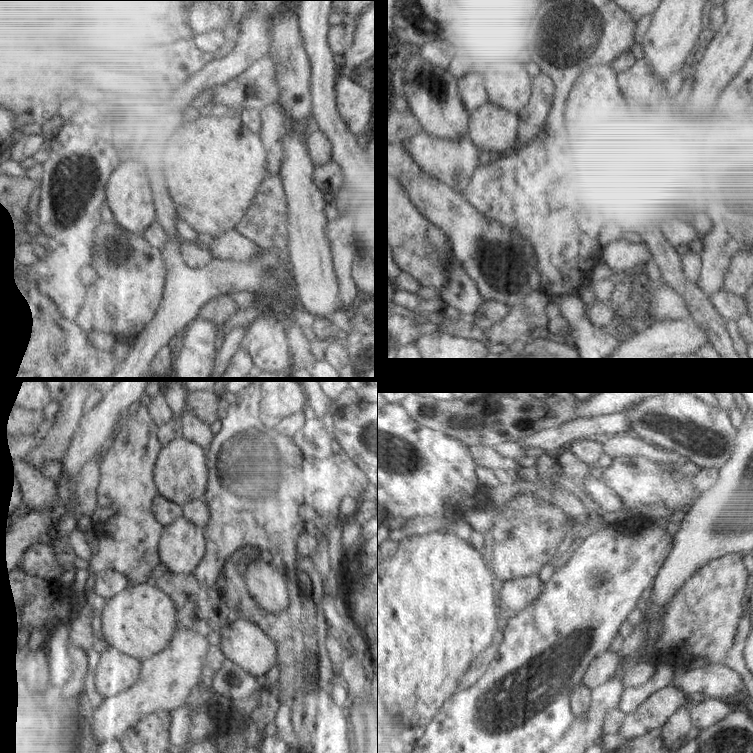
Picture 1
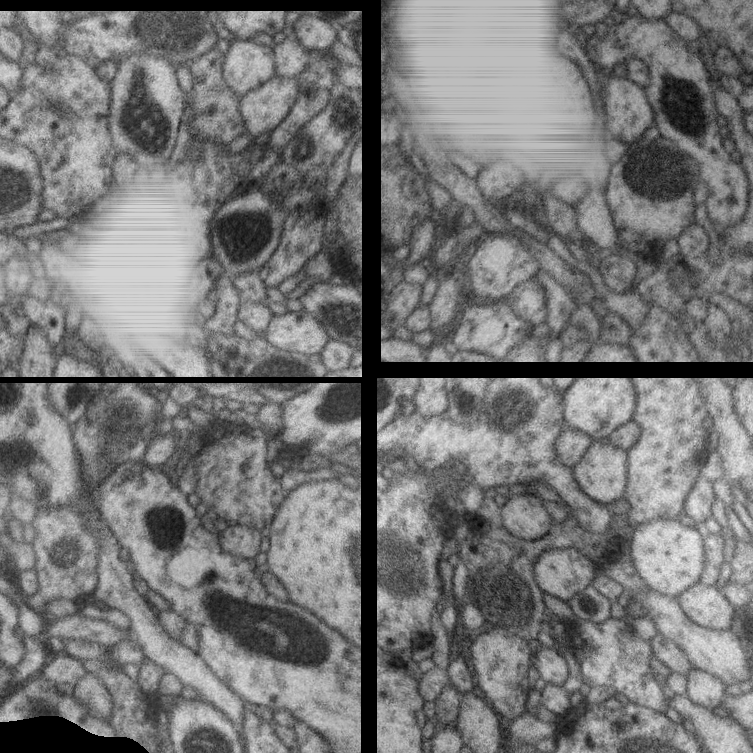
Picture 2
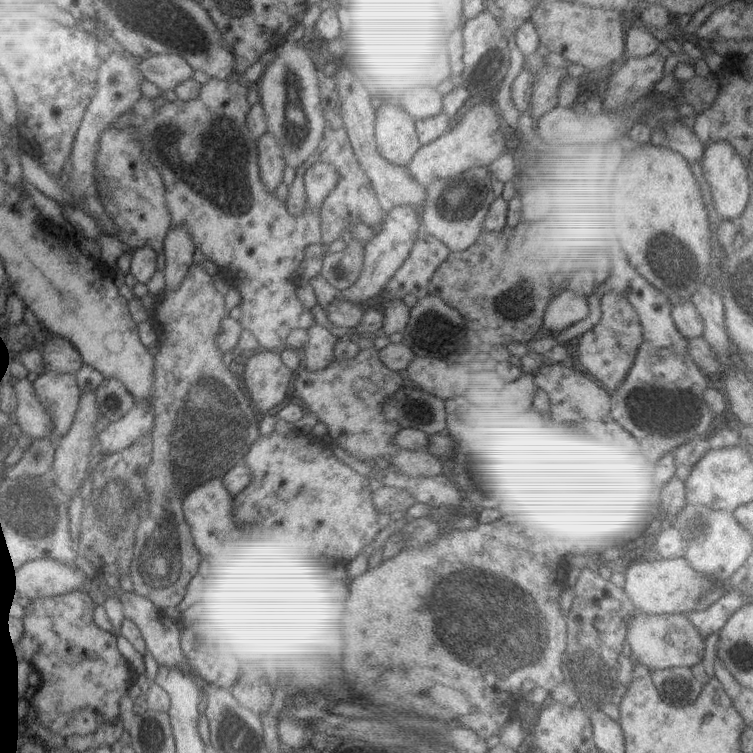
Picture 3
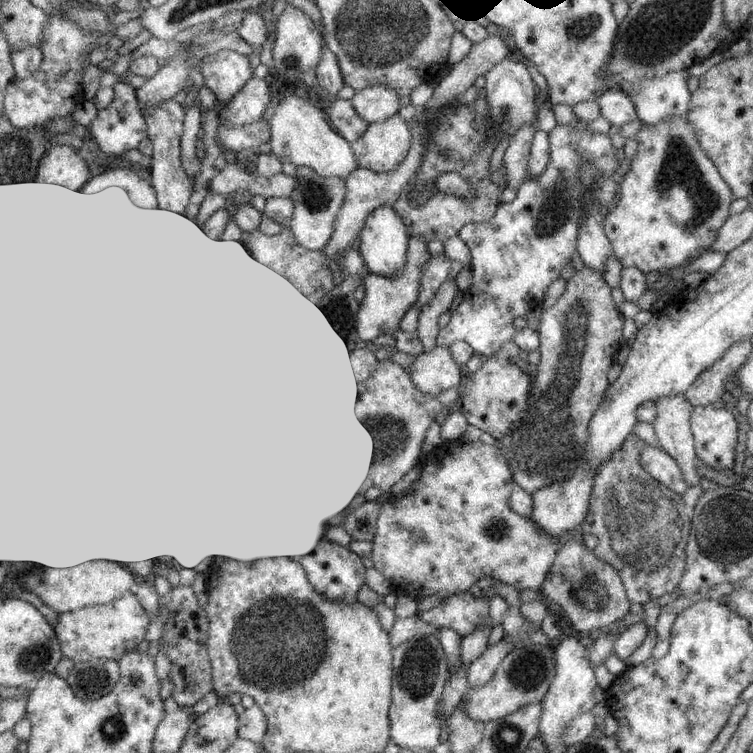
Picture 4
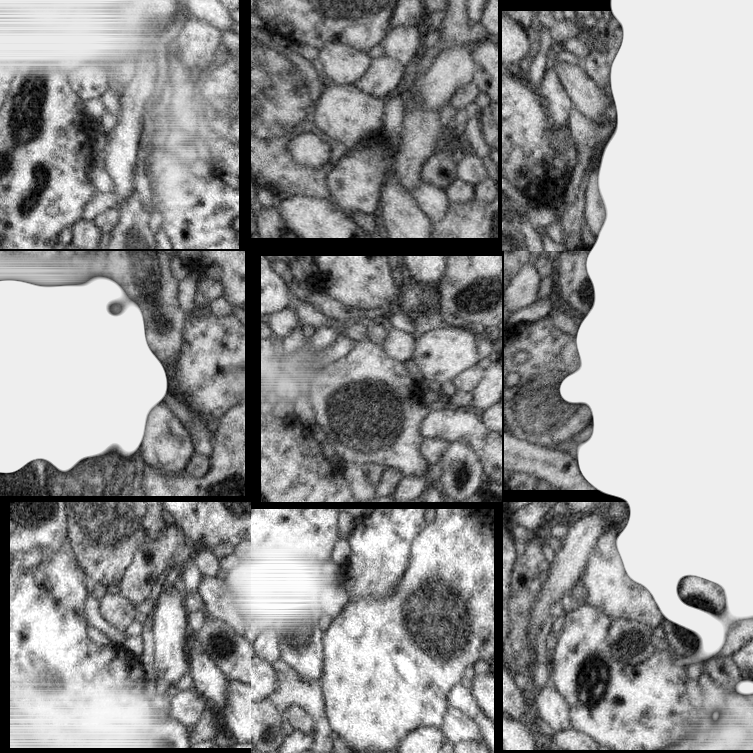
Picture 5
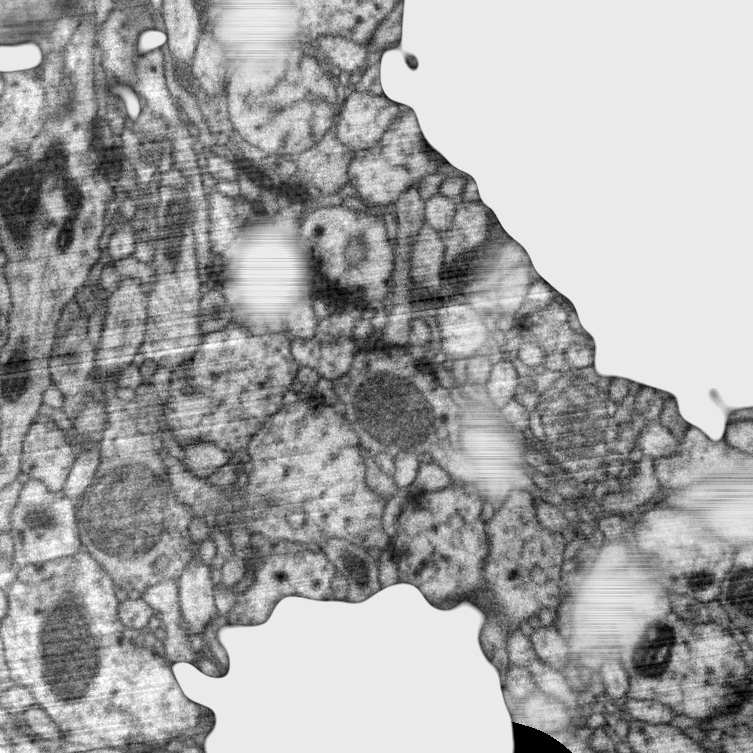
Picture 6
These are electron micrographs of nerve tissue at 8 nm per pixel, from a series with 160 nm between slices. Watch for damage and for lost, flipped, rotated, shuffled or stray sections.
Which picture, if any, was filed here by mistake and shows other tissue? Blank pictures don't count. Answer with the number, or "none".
none

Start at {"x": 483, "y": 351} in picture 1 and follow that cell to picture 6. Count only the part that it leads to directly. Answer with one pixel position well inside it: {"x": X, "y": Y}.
{"x": 462, "y": 331}

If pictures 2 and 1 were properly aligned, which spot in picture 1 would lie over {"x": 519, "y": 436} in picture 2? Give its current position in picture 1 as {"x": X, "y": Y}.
{"x": 240, "y": 495}

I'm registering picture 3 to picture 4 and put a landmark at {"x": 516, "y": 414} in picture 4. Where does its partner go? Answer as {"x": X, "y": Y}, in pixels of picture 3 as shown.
{"x": 242, "y": 400}

